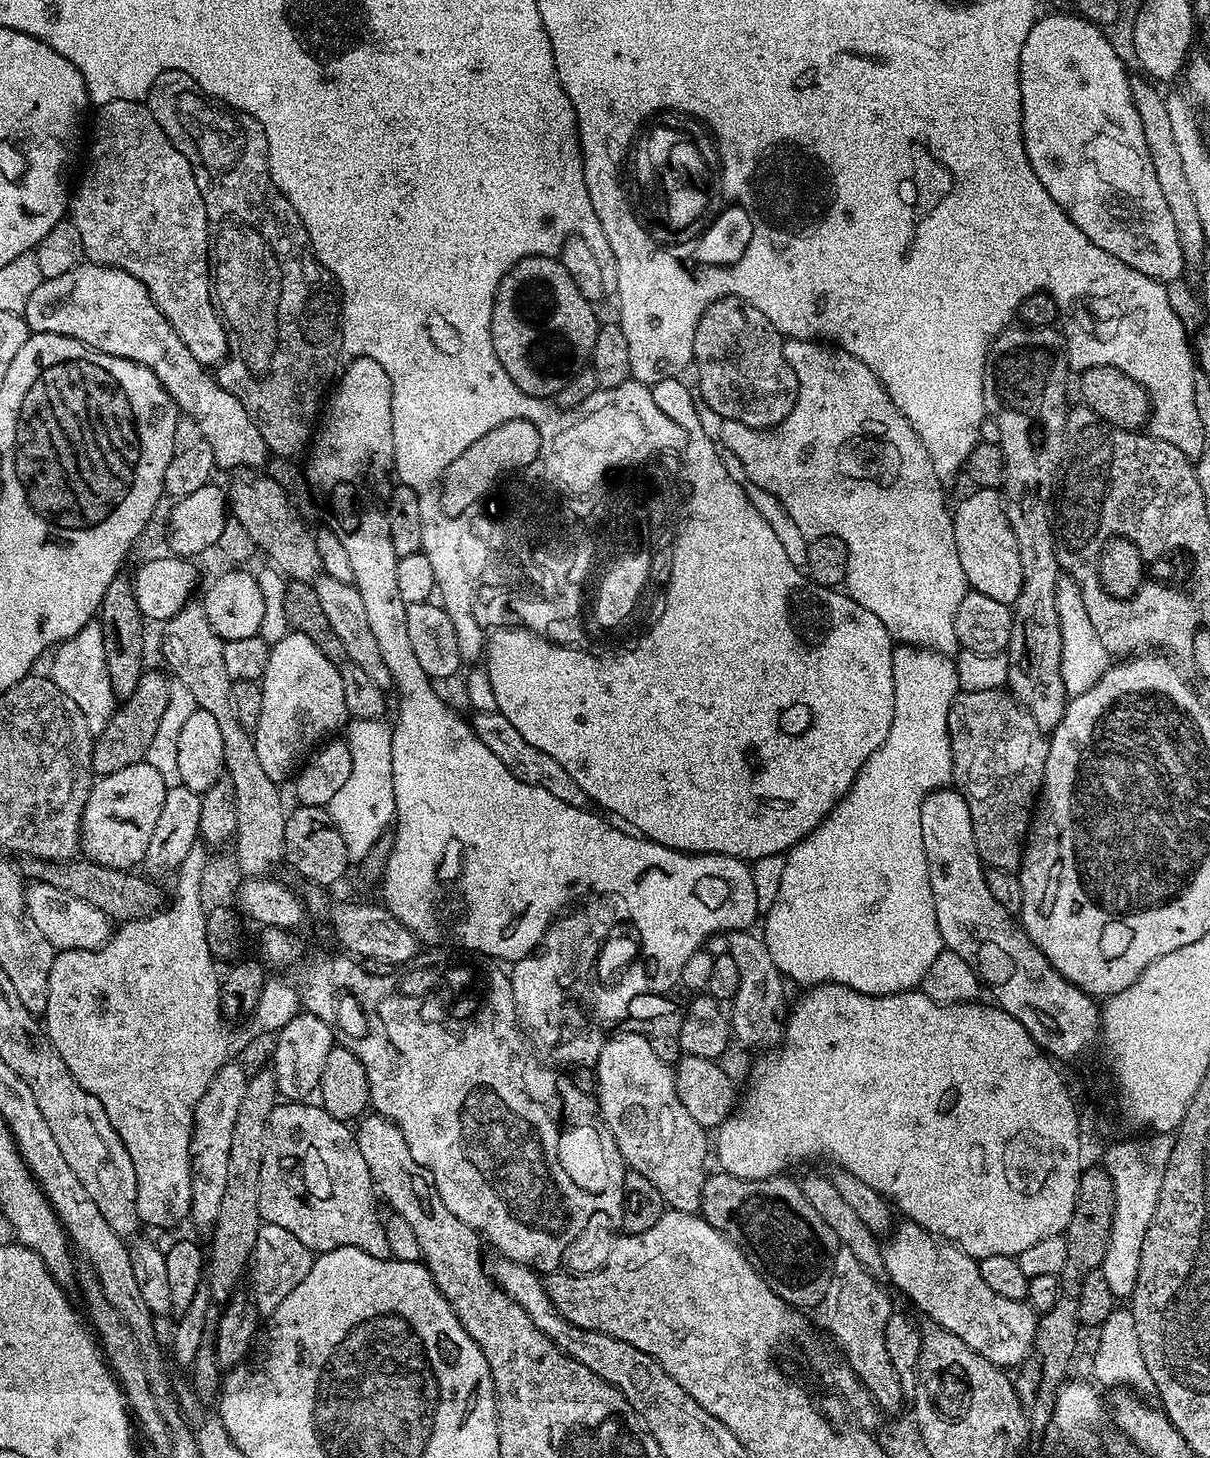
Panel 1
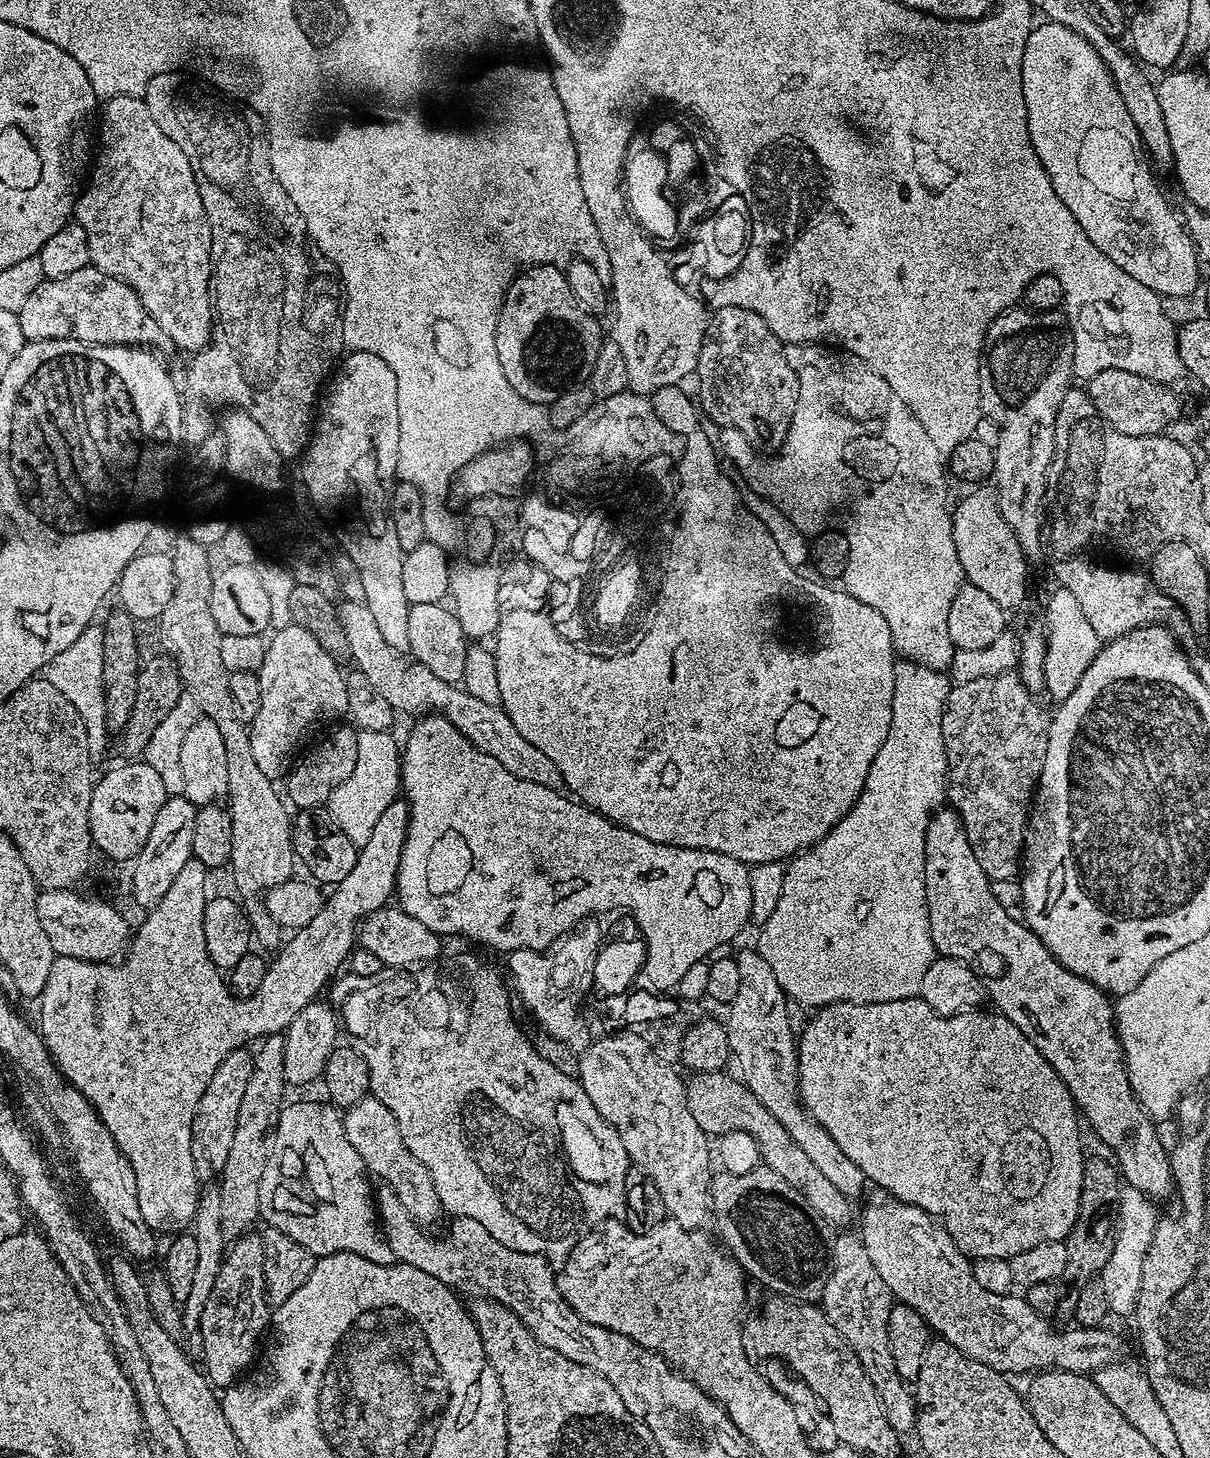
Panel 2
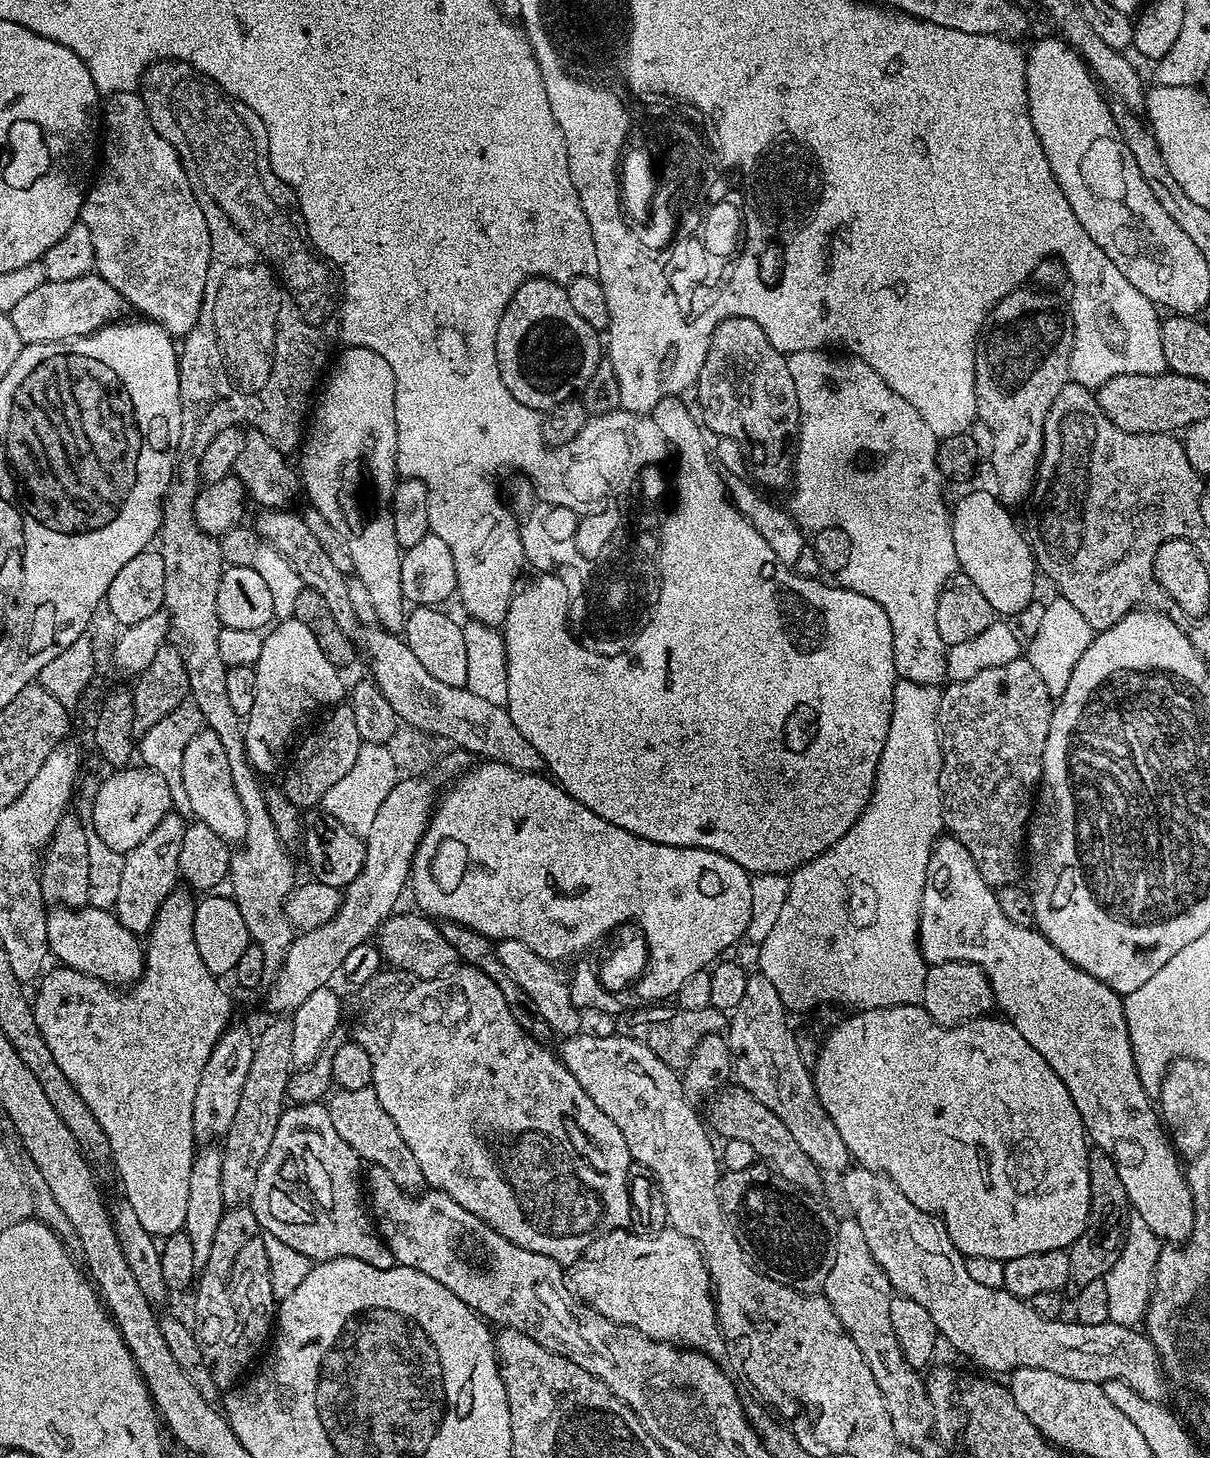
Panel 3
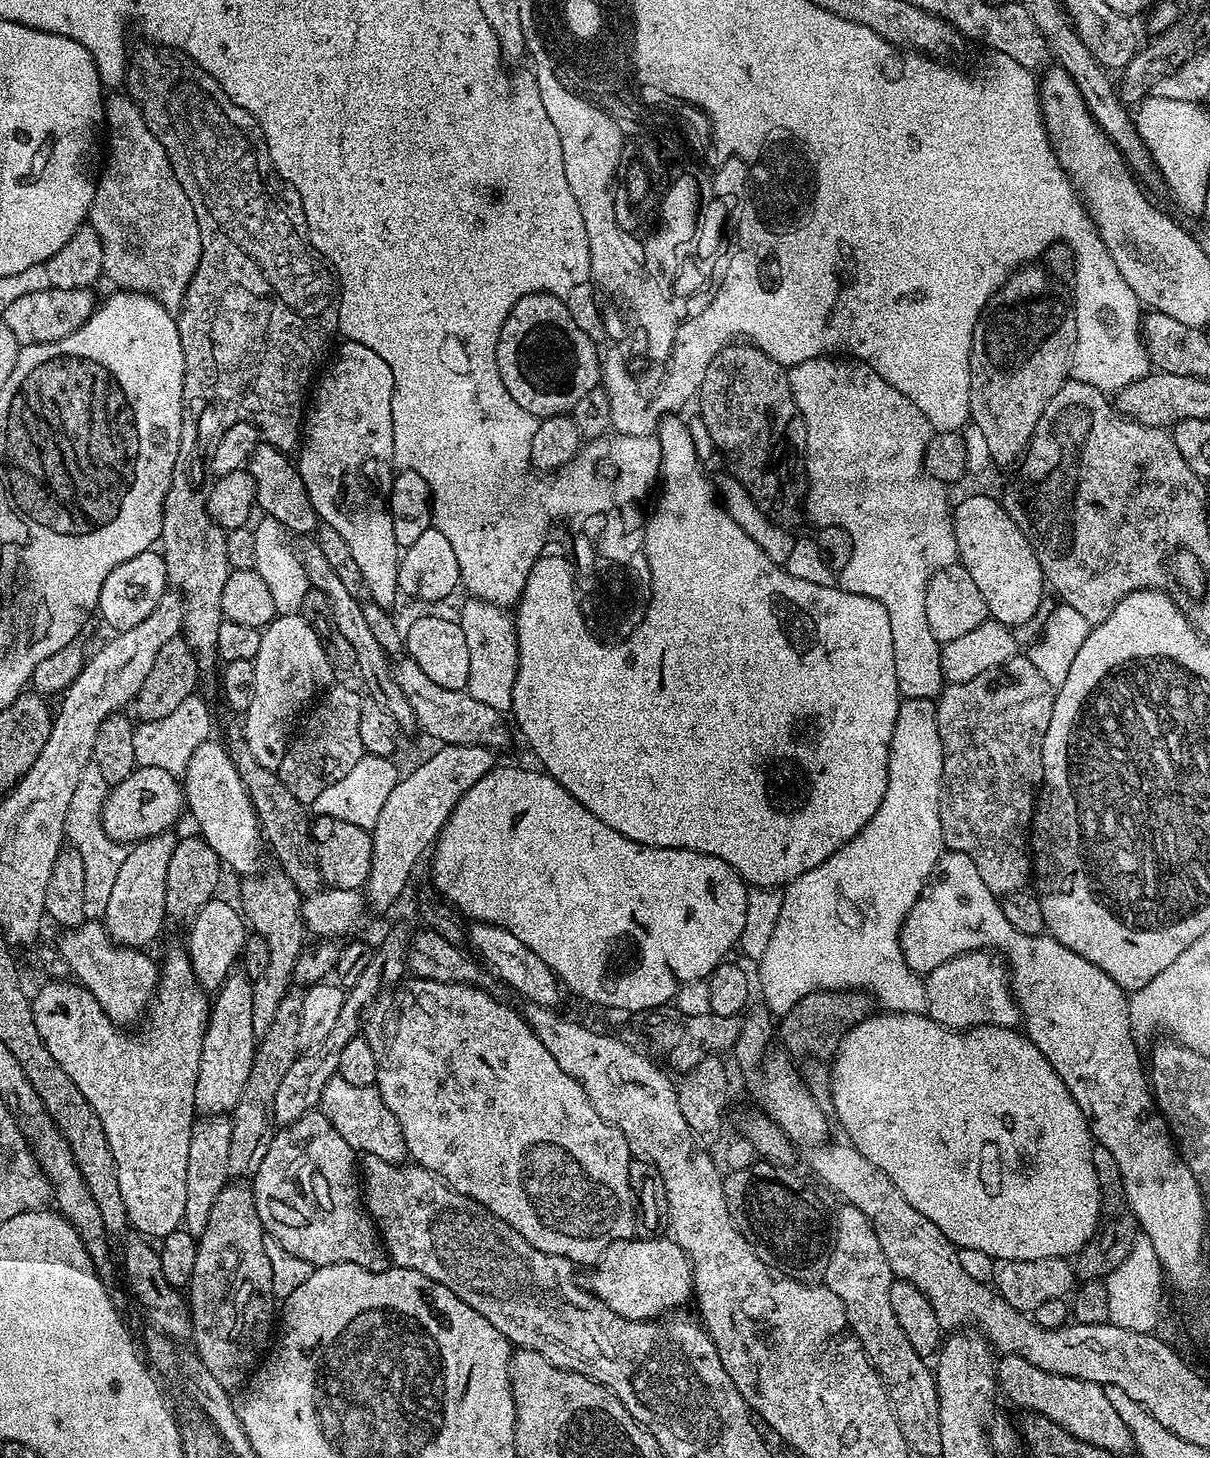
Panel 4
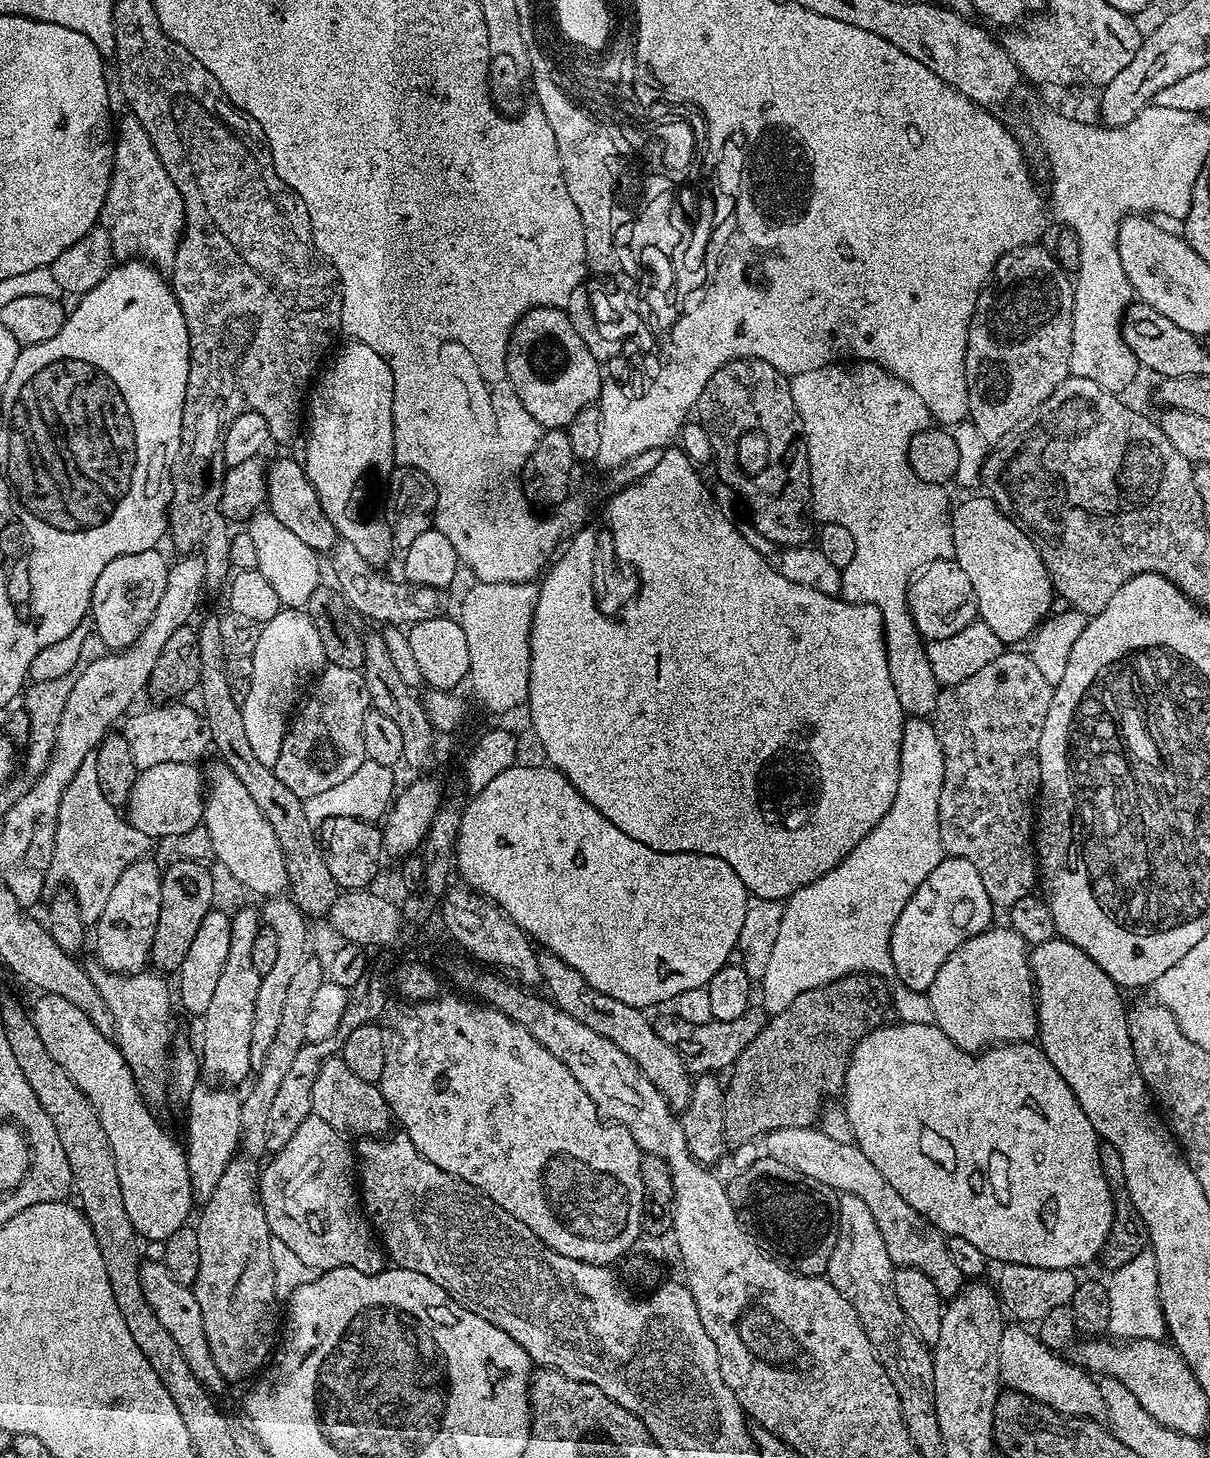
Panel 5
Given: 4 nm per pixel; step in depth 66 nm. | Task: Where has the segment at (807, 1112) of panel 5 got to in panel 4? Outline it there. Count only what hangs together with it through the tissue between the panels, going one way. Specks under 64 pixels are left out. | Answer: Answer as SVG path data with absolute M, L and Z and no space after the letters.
M845 990L806 994L779 1021L778 1036L779 1039L780 1036L784 1039L783 1047L789 1053L801 1052L804 1056L831 1057L848 1031L858 1022L873 1015L873 1012L874 1001L866 992Z

